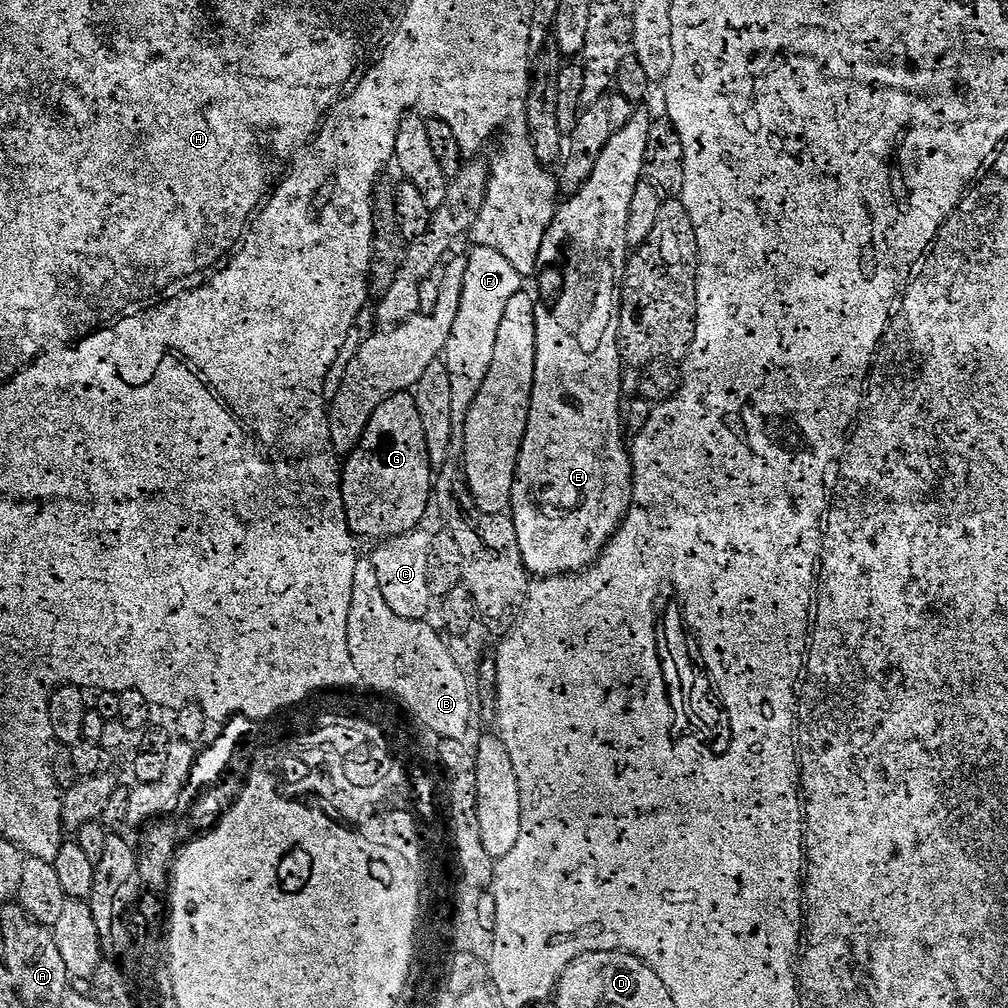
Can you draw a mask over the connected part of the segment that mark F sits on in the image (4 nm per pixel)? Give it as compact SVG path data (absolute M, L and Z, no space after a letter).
M479 246L467 253L469 266L466 269L465 286L462 288L461 305L458 306L457 318L454 319L452 336L446 349L446 363L450 370L450 384L454 386L454 438L453 453L464 451L464 423L468 417L474 398L478 398L478 390L482 390L482 382L486 382L486 374L490 370L490 362L494 362L494 345L498 343L498 326L502 326L502 314L506 314L506 306L510 298L520 291L522 277L518 270L498 250L490 250Z

